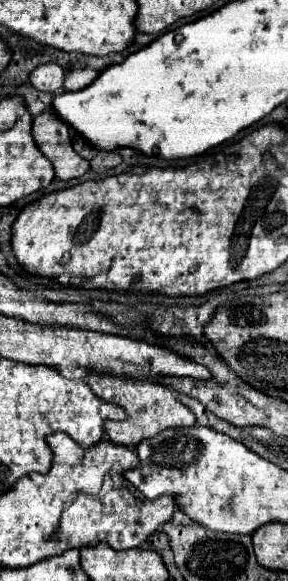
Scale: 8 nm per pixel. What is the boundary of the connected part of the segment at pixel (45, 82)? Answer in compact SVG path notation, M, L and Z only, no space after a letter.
M55 63L39 65L29 75L29 83L37 91L45 91L45 93L59 93L59 89L63 89L63 79L65 79L65 71Z

